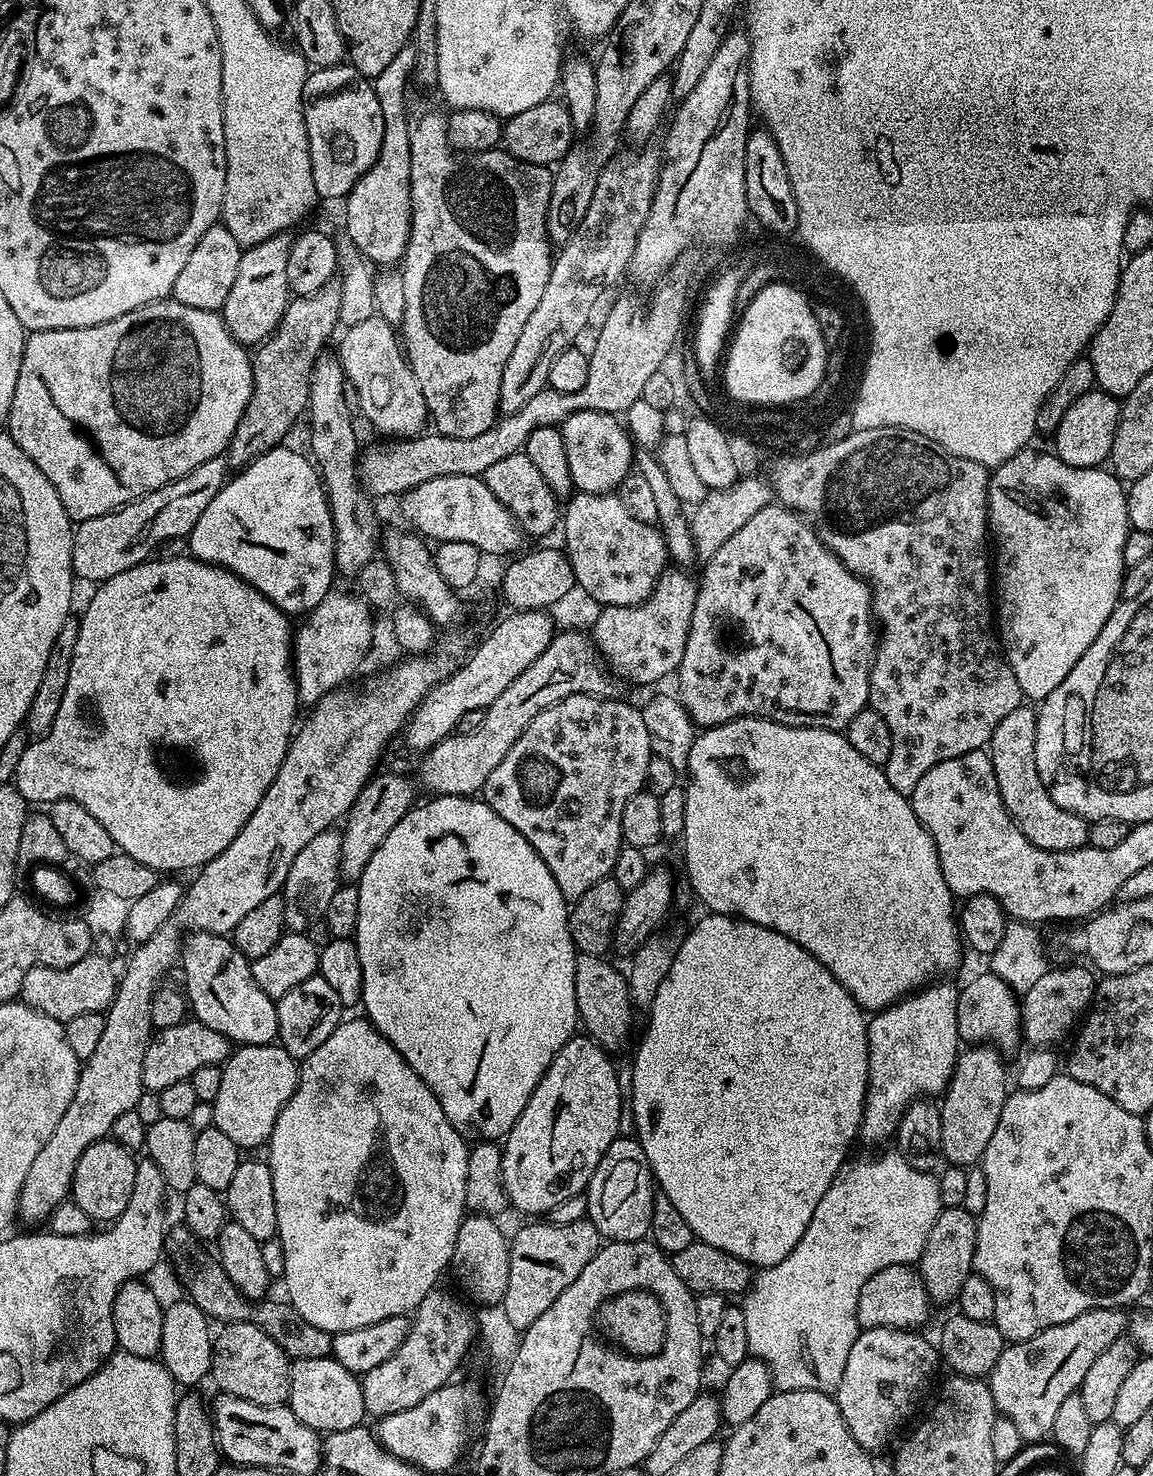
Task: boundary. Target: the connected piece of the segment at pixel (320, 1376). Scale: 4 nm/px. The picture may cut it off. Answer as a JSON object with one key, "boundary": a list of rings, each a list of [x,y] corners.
{"boundary":[[[331,1356],[294,1360],[286,1406],[292,1411],[294,1418],[298,1418],[298,1422],[321,1434],[358,1428],[366,1420],[360,1382],[361,1377],[357,1373],[346,1370],[346,1366],[342,1366]]]}

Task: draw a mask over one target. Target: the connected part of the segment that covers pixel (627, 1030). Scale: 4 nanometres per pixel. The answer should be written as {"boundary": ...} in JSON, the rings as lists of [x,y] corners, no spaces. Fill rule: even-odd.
{"boundary":[[[579,953],[574,966],[574,998],[579,1023],[583,1031],[605,1050],[620,1048],[632,1032],[634,1005],[628,993],[628,982],[623,971],[619,972],[604,956]]]}

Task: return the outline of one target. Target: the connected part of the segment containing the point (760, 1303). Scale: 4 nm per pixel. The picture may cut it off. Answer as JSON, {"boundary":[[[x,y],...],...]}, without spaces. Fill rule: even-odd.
{"boundary":[[[898,1150],[884,1152],[881,1156],[872,1156],[869,1160],[849,1159],[834,1174],[834,1182],[830,1182],[830,1190],[822,1194],[822,1202],[814,1209],[814,1218],[810,1218],[810,1226],[806,1226],[806,1234],[798,1238],[798,1246],[769,1268],[761,1268],[755,1273],[752,1286],[742,1296],[742,1307],[746,1314],[746,1339],[750,1342],[749,1353],[755,1359],[761,1360],[770,1370],[772,1386],[777,1392],[793,1392],[794,1390],[814,1390],[815,1392],[835,1393],[836,1387],[842,1382],[842,1370],[846,1370],[846,1358],[850,1358],[850,1346],[854,1346],[856,1337],[862,1329],[858,1318],[858,1294],[862,1294],[862,1286],[878,1274],[878,1270],[886,1270],[886,1266],[906,1264],[915,1265],[919,1261],[922,1250],[926,1246],[926,1238],[930,1238],[930,1230],[934,1230],[934,1222],[942,1210],[940,1195],[938,1194],[938,1179],[932,1172],[919,1172],[902,1158]]]}

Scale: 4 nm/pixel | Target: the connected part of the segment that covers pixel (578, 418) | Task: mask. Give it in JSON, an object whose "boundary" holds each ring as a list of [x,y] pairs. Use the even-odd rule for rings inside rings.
{"boundary":[[[582,410],[578,414],[570,414],[570,418],[559,425],[562,438],[566,442],[572,487],[576,492],[615,493],[616,487],[627,478],[628,471],[633,471],[634,441],[627,427],[616,420],[619,419],[611,412]]]}

